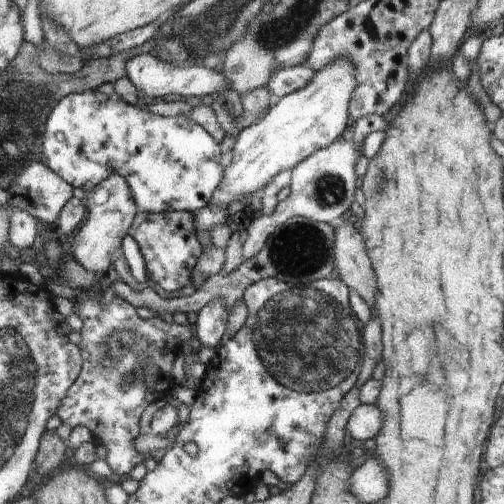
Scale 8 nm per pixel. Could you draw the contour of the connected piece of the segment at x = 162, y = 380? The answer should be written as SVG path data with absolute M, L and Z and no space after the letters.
M80 290L79 293L79 302L76 303L75 312L77 316L80 317L80 320L82 320L83 330L80 333L82 338L80 338L80 344L78 344L78 346L83 346L82 358L85 358L85 364L82 365L81 376L77 378L76 384L69 389L68 396L62 400L61 408L58 409L58 416L60 417L60 420L62 420L62 423L65 422L72 427L77 425L86 426L93 440L95 440L97 444L99 443L106 448L106 454L108 454L106 461L108 466L110 466L110 470L124 479L127 478L127 474L132 468L134 468L134 466L140 464L142 460L146 460L146 458L149 457L149 455L140 453L134 448L134 440L140 436L140 416L142 416L142 412L146 410L146 407L149 404L164 397L168 397L171 388L175 385L171 374L172 364L174 364L177 354L181 351L180 344L192 338L192 328L190 327L192 322L189 322L186 325L181 325L176 323L173 318L167 318L165 316L150 318L150 320L142 319L142 317L138 315L136 307L132 306L130 302L122 300L120 296L115 296L114 300L112 300L108 306L102 306L102 304L100 304L101 297L96 296L97 292L94 292L93 290Z

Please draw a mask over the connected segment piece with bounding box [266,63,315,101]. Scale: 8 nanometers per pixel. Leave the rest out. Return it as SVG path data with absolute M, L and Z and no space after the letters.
M305 63L296 66L282 66L270 74L267 89L274 101L281 99L295 90L308 86L308 82L314 78L315 70L308 68Z

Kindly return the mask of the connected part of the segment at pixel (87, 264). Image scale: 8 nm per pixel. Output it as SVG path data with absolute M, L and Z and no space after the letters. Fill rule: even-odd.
M107 174L104 182L99 182L92 190L86 192L84 197L87 206L86 222L78 230L75 236L74 249L71 251L73 258L80 263L88 272L104 272L110 268L112 260L120 249L122 239L128 234L130 227L140 208L137 206L136 198L129 186L128 180L119 174ZM104 188L106 198L102 204L96 202L96 191Z

